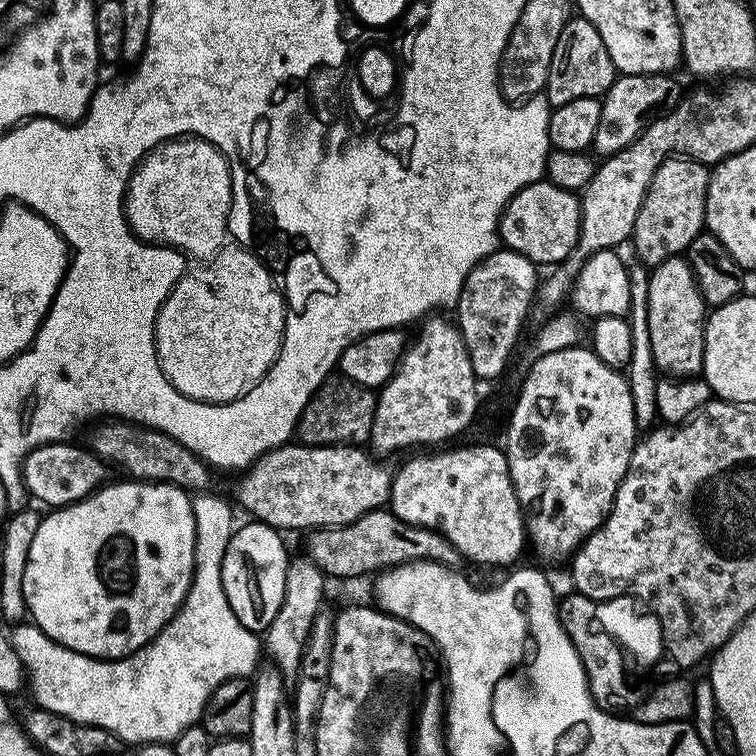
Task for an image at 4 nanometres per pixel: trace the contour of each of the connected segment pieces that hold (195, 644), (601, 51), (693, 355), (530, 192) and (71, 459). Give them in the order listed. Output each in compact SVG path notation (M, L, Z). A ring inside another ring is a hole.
M197 495L192 501L196 523L192 585L172 621L149 644L122 660L99 660L97 656L87 656L54 642L31 622L13 627L15 630L10 636L19 660L24 664L27 687L32 687L32 696L39 707L79 724L102 726L102 730L110 730L128 746L168 744L174 742L182 730L203 717L210 694L218 690L222 682L239 676L248 678L255 673L262 660L261 637L238 622L234 610L230 610L230 602L222 586L222 558L226 554L226 546L230 546L234 531L233 505L228 505L220 496L208 495Z
M573 18L566 22L558 46L554 46L554 58L550 58L548 86L546 95L552 108L566 106L566 102L574 102L574 98L594 96L603 97L605 92L617 78L614 62L610 62L610 54L606 54L606 46L594 26L583 18Z
M672 256L657 268L651 269L648 278L648 325L650 326L650 350L661 373L672 378L696 378L704 370L704 322L706 305L696 285L692 267L687 259Z
M547 182L526 186L500 216L500 243L509 252L530 258L537 266L555 266L576 249L580 233L580 196Z
M76 442L47 444L30 450L22 465L24 491L29 497L49 504L49 509L64 508L79 500L85 500L91 492L95 492L109 479L109 465L96 457L96 453L87 447L79 448ZM108 476L108 477L107 477Z

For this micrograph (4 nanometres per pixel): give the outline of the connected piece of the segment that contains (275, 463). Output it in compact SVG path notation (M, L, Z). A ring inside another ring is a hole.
M289 442L264 452L249 468L243 469L241 476L244 477L236 484L235 503L237 505L240 503L252 515L249 517L277 530L341 528L343 524L362 518L362 514L383 509L389 503L394 472L391 467L388 469L383 463L387 464L360 446L331 444L321 448L311 448L309 444Z

